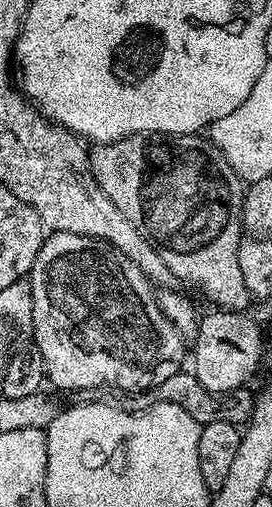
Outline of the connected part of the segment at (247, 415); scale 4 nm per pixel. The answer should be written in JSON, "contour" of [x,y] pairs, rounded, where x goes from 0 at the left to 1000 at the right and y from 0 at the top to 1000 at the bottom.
{"contour":[[[662,734],[621,742],[621,750],[592,750],[548,769],[463,769],[460,765],[430,765],[426,761],[360,761],[338,769],[301,771],[298,785],[309,793],[353,793],[357,797],[386,797],[386,805],[430,805],[445,813],[474,813],[500,817],[522,809],[544,809],[551,801],[574,801],[596,793],[621,797],[651,797],[651,805],[695,813],[695,821],[710,821],[710,828],[724,828],[746,840],[765,840],[787,832],[824,832],[827,836],[857,836],[890,842],[897,836],[919,834],[923,815],[938,803],[941,779],[919,777],[919,767],[853,769],[846,777],[787,777],[768,773],[768,765],[754,765],[754,757],[739,757],[739,750],[724,750],[713,736]]]}

